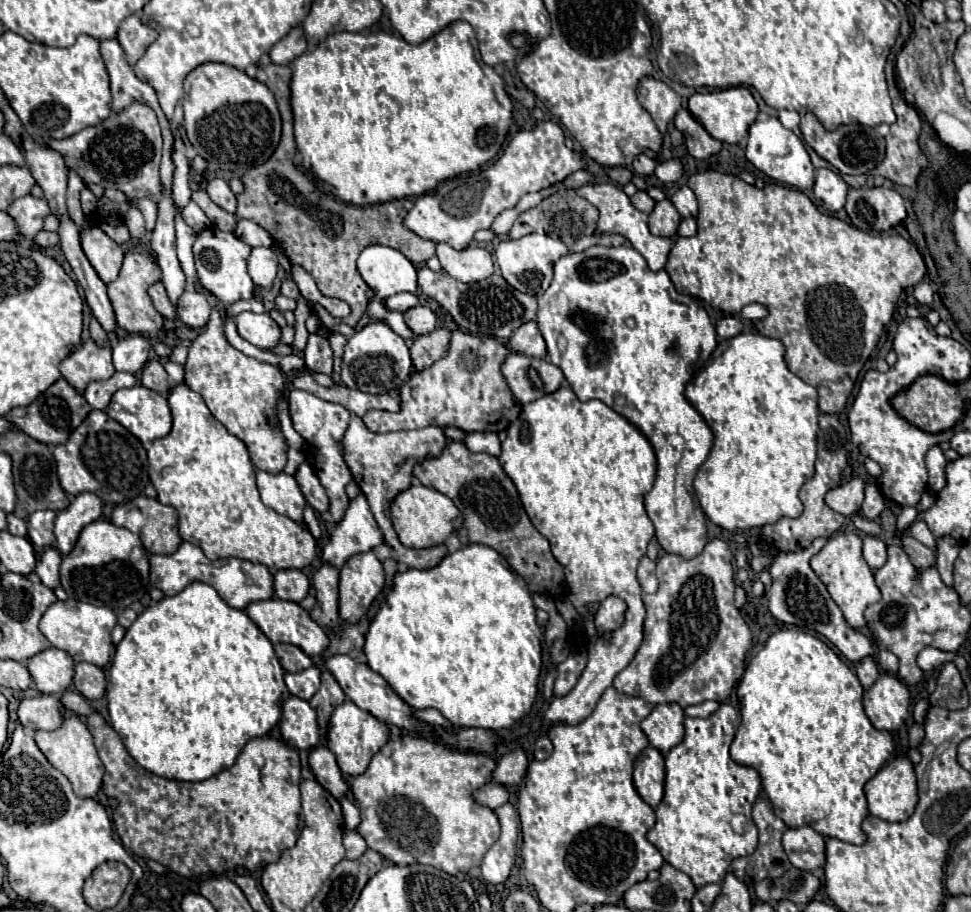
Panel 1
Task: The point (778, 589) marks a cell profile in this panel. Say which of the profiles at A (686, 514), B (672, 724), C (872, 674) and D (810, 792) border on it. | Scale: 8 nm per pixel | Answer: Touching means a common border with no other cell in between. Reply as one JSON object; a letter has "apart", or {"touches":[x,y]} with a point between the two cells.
{"A":"apart","B":"apart","C":{"touches":[863,658]},"D":{"touches":[825,641]}}

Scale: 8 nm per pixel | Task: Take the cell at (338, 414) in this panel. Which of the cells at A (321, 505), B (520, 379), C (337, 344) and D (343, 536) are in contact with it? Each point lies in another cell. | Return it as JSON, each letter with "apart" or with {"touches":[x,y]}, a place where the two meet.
{"A":{"touches":[323,488]},"B":"apart","C":"apart","D":{"touches":[343,514]}}

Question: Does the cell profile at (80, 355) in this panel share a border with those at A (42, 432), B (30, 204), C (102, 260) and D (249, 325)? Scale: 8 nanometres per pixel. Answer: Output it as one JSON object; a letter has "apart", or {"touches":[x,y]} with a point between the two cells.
{"A":{"touches":[71,384]},"B":"apart","C":"apart","D":"apart"}

